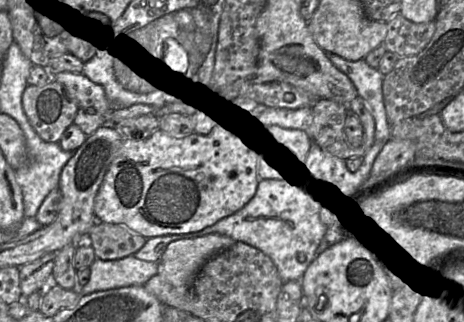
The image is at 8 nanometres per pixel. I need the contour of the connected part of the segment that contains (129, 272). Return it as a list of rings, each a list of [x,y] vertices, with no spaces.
[[[134,255],[118,260],[96,258],[89,268],[89,280],[85,286],[79,288],[79,295],[128,286],[143,286],[158,273],[158,263],[140,260]]]

